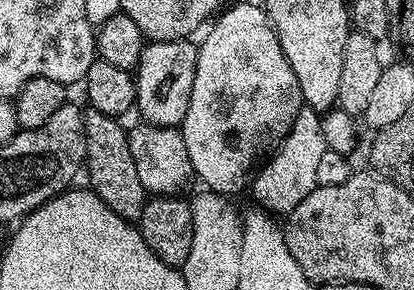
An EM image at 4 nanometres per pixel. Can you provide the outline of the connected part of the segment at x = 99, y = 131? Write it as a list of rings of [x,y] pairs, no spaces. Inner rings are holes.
[[[95,110],[84,112],[84,129],[86,130],[86,146],[88,147],[86,157],[88,180],[86,180],[86,184],[94,194],[98,194],[98,198],[102,198],[102,202],[106,202],[106,206],[110,206],[110,210],[114,210],[114,214],[118,214],[124,220],[136,222],[139,221],[144,209],[146,193],[142,186],[142,178],[138,178],[138,166],[134,166],[134,158],[130,154],[128,133],[125,125],[122,126],[120,123],[121,121],[115,116],[107,116]]]

